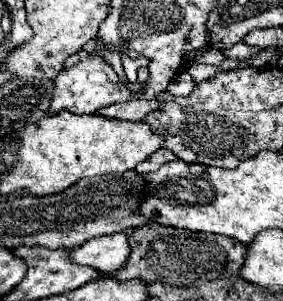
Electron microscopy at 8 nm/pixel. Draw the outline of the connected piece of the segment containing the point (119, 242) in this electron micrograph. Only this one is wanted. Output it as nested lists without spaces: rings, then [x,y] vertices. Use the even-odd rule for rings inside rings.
[[[113,233],[111,237],[95,237],[93,241],[71,249],[69,261],[99,269],[103,273],[111,273],[123,267],[123,261],[127,261],[127,253],[127,235]]]

